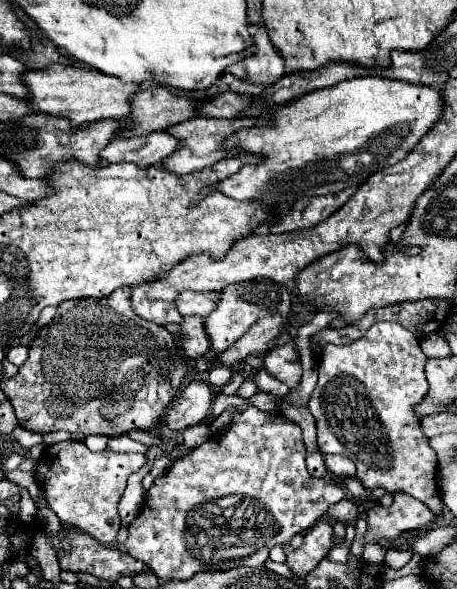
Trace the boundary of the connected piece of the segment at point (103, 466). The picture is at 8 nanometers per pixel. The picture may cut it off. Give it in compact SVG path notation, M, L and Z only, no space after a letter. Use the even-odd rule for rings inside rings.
M68 440L52 444L44 450L36 476L40 486L46 490L46 500L56 516L102 544L114 544L120 528L118 502L124 494L126 480L130 474L138 472L146 464L144 454L112 452L110 448L102 452L90 452L84 442Z

